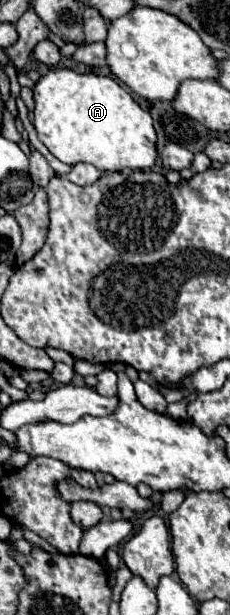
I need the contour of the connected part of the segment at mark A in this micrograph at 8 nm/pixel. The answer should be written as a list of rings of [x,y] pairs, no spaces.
[[[69,68],[49,70],[33,88],[35,102],[33,124],[37,128],[39,140],[47,150],[65,164],[87,162],[105,172],[121,172],[123,168],[147,170],[157,160],[157,134],[153,128],[151,114],[145,112],[131,94],[109,76],[97,74],[77,74]]]

